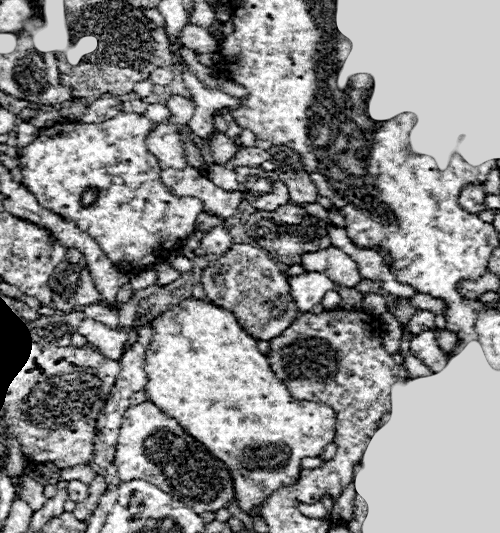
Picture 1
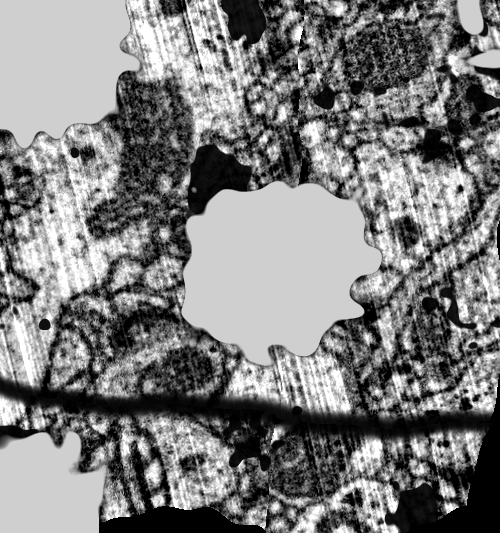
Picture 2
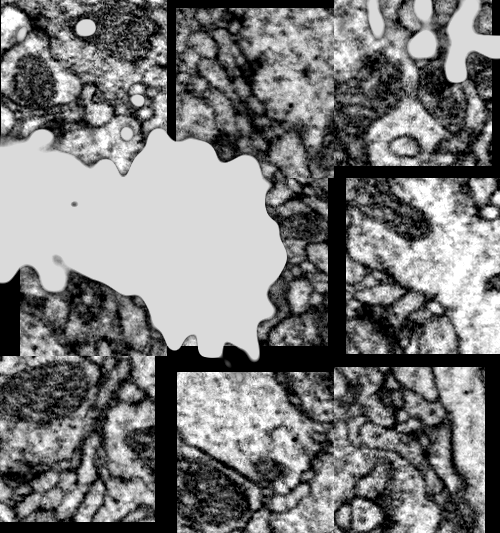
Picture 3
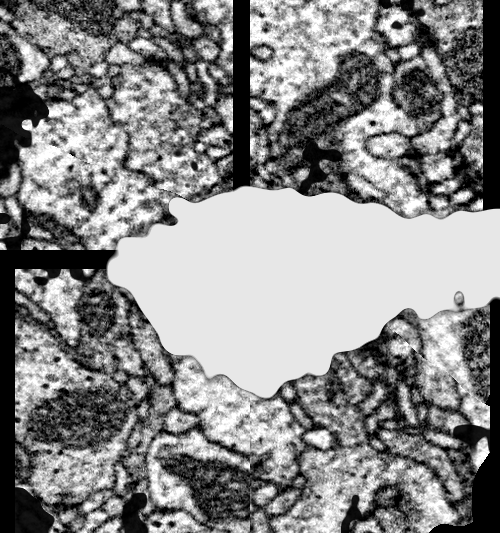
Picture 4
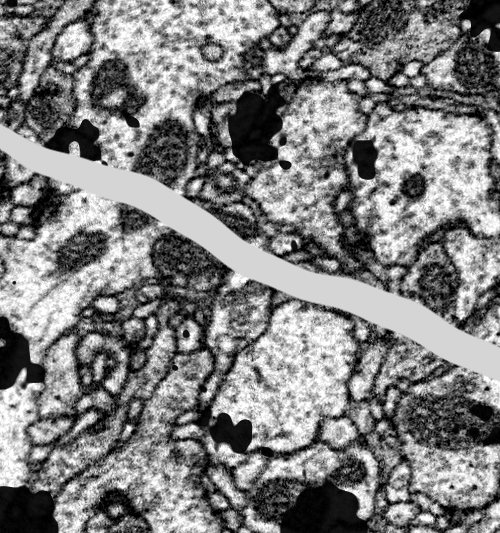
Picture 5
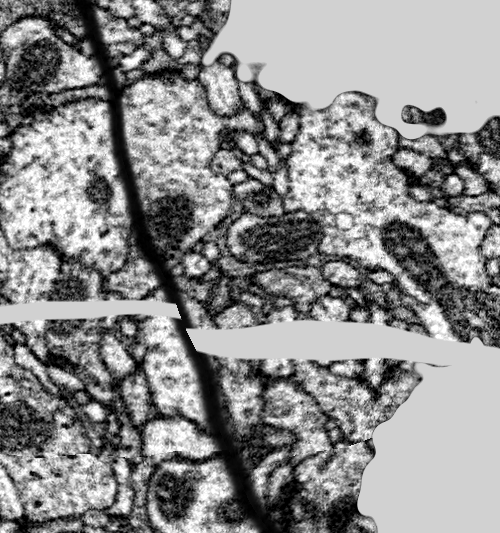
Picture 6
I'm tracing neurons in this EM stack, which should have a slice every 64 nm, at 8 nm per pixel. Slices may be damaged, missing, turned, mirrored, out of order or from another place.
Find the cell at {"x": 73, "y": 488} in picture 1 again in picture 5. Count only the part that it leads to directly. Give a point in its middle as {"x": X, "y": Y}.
{"x": 399, "y": 515}

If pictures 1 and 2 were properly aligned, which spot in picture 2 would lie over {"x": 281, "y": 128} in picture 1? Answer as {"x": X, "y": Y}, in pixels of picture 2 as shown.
{"x": 217, "y": 129}

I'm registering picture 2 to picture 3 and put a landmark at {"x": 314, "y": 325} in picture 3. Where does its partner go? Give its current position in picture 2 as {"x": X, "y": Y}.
{"x": 178, "y": 341}

